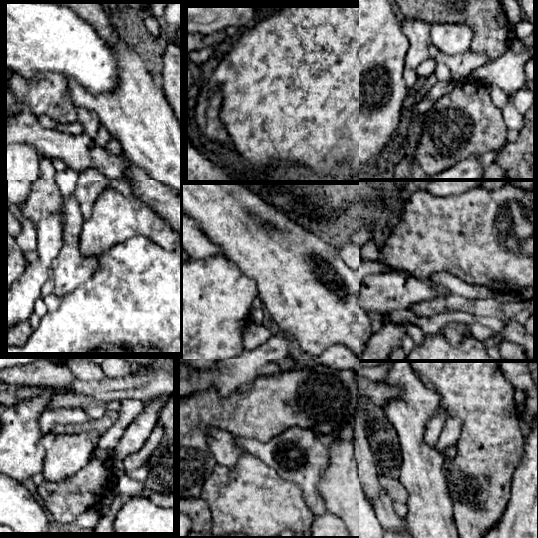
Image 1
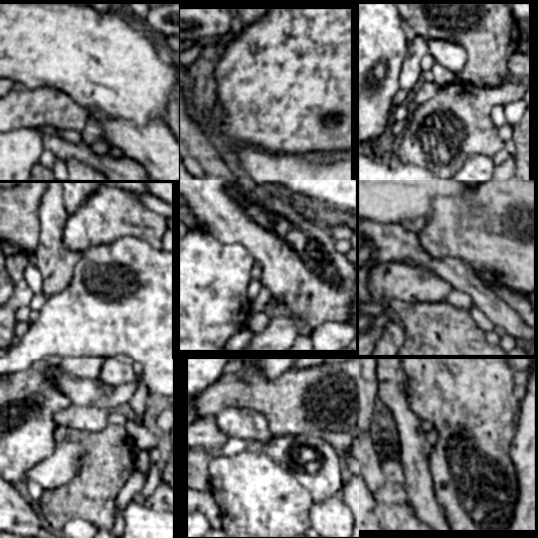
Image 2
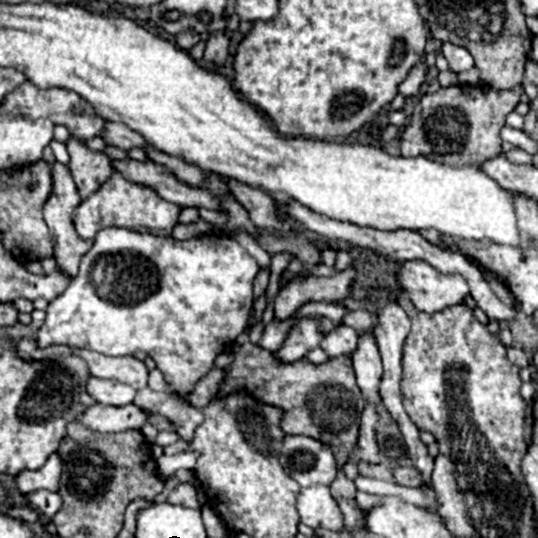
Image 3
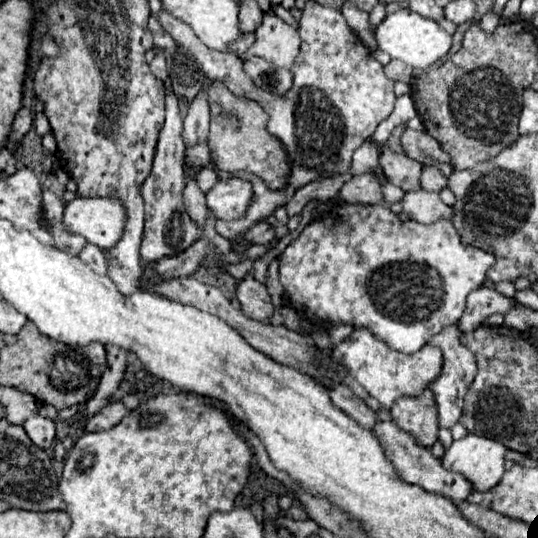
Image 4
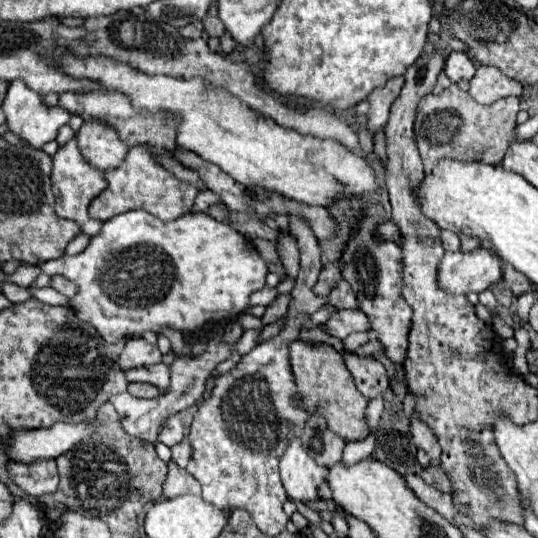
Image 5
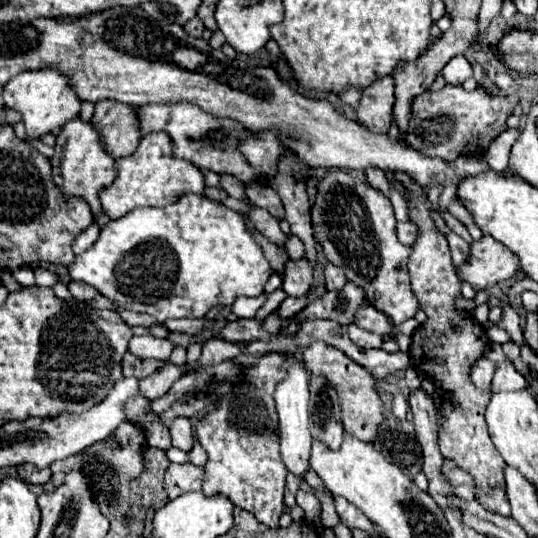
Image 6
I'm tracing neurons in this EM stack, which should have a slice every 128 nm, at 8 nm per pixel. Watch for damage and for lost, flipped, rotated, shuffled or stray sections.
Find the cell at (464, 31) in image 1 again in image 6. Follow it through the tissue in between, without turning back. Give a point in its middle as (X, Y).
(458, 70)

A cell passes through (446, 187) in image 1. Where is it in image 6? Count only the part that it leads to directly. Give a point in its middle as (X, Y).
(531, 157)

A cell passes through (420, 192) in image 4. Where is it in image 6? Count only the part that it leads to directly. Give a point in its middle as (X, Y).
(146, 348)

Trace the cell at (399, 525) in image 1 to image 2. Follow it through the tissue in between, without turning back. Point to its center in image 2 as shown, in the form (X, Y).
(366, 459)

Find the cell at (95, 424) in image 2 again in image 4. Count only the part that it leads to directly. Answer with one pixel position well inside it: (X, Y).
(425, 149)

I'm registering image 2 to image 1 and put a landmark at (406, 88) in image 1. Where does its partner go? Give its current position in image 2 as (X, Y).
(403, 93)

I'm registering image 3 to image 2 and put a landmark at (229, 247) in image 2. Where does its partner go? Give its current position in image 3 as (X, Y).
(232, 256)

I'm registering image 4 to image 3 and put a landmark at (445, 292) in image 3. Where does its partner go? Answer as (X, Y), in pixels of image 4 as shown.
(102, 209)

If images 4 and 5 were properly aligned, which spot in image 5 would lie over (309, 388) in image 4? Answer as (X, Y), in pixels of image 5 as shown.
(204, 161)

